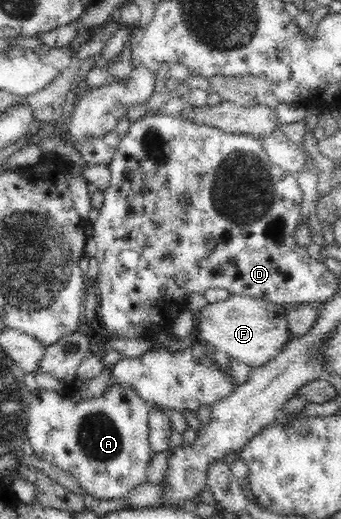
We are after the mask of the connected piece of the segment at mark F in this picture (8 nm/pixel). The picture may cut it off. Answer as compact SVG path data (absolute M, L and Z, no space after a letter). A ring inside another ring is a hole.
M230 295L224 301L212 300L207 307L196 311L195 339L223 352L239 369L266 365L275 359L291 340L287 327L285 306L247 295Z

